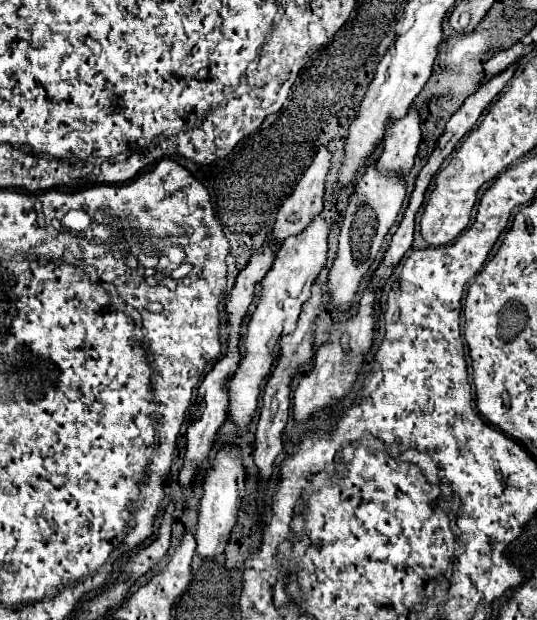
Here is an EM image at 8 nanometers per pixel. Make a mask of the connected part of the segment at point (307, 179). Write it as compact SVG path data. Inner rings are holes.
M322 145L306 169L304 177L298 181L294 193L284 201L276 215L274 229L270 233L270 243L280 245L286 237L302 233L316 215L322 211L324 179L330 171L330 151Z

